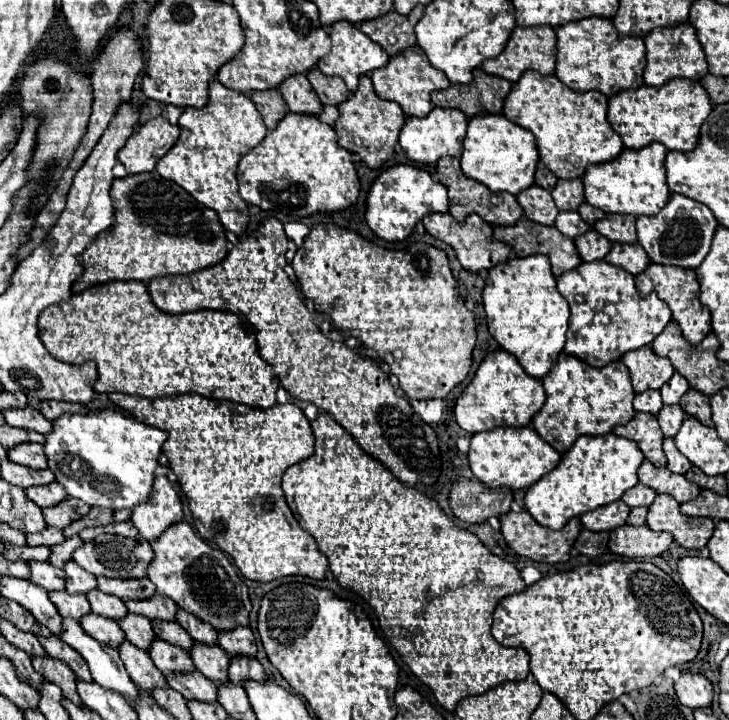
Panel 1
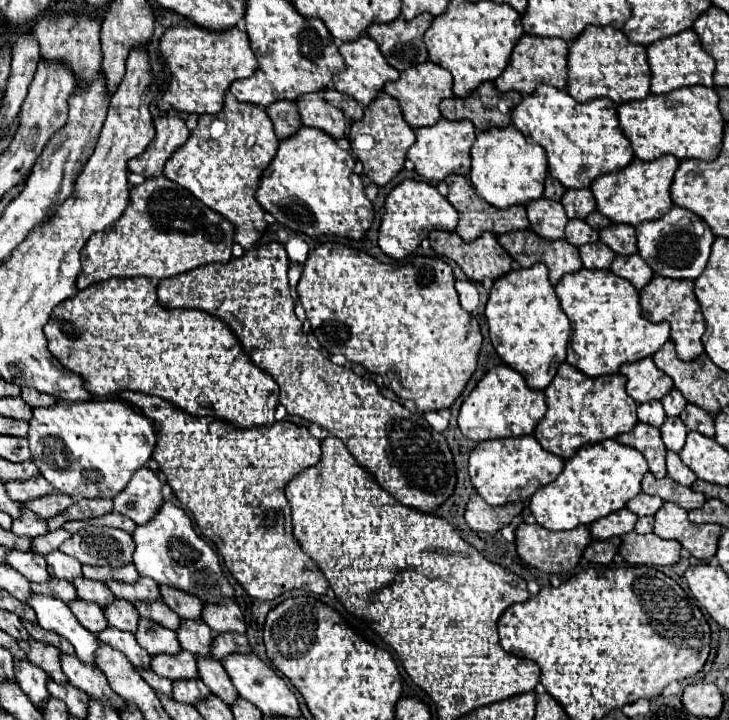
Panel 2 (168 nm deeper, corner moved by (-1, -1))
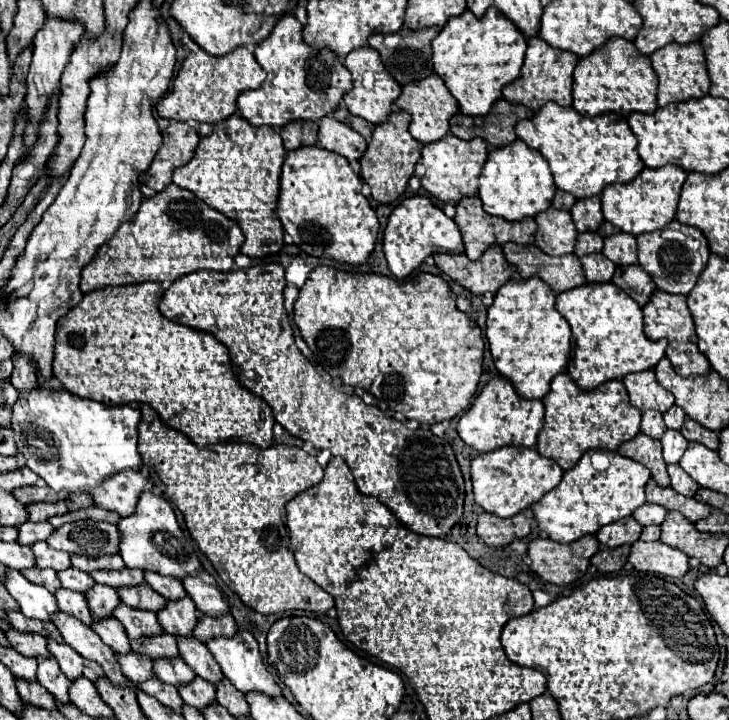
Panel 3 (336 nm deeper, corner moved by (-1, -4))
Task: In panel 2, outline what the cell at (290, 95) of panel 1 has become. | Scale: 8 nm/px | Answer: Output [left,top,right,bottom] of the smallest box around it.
[296,93,350,141]

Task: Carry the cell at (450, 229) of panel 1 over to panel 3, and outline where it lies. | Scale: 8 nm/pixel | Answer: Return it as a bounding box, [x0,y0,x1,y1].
[432,244,516,294]

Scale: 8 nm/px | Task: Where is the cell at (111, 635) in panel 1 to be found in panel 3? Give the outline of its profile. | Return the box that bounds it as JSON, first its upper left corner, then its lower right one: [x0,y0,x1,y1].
[54,588,94,626]

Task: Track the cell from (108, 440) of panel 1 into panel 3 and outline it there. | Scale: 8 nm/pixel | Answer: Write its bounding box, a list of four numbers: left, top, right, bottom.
[12,388,140,494]

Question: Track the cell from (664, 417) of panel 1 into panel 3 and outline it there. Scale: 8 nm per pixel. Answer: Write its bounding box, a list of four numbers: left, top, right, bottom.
[660,428,688,464]

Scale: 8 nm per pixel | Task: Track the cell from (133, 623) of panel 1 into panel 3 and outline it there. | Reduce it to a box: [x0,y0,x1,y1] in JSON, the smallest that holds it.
[86,584,122,620]

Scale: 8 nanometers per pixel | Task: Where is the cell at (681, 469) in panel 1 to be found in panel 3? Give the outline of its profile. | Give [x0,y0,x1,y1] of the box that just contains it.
[668,464,698,496]

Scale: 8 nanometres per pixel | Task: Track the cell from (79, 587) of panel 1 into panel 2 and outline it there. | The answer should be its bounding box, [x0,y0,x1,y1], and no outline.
[46,551,82,581]

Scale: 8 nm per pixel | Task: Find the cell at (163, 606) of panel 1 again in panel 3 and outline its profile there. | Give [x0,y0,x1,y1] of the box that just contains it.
[90,568,144,588]

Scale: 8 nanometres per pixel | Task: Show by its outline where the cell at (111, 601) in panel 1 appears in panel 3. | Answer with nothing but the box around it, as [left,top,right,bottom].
[58,568,96,594]

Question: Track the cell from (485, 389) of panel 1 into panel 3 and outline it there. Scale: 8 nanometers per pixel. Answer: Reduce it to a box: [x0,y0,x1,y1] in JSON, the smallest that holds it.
[458,376,544,452]

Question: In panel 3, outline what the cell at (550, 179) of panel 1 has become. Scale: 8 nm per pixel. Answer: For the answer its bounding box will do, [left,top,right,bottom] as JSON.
[552,190,576,210]

